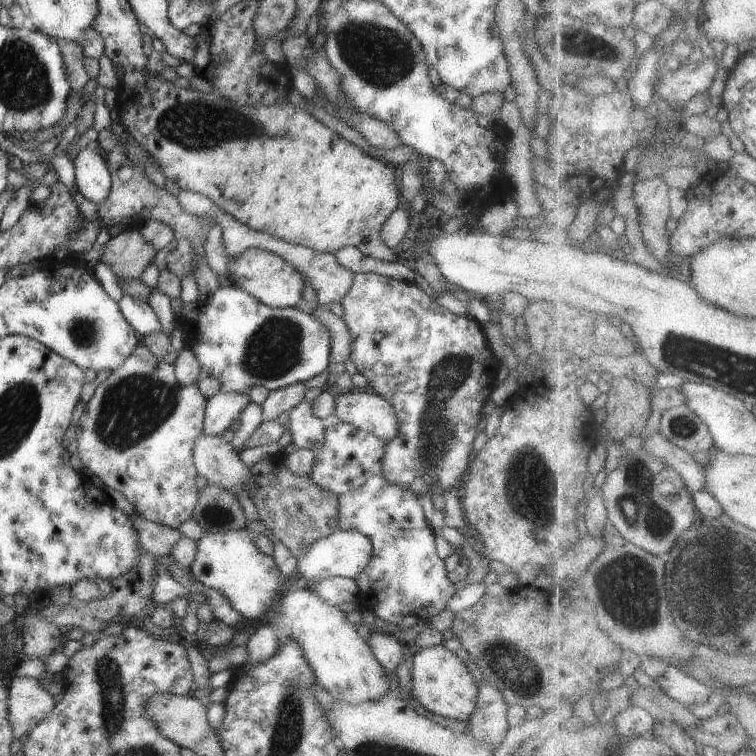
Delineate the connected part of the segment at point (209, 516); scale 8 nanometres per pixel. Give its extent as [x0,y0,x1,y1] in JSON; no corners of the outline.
[193,484,248,533]

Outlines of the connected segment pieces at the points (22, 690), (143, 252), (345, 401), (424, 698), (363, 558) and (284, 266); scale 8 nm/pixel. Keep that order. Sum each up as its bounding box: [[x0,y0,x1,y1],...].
[[8,674,56,740],[100,229,156,278],[333,388,398,442],[411,644,479,721],[297,530,372,585],[224,248,307,309]]

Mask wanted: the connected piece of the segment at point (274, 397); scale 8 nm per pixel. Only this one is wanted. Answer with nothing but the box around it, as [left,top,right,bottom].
[261,383,308,422]

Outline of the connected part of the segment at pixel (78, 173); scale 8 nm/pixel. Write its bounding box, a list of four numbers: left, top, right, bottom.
[71,142,111,205]

